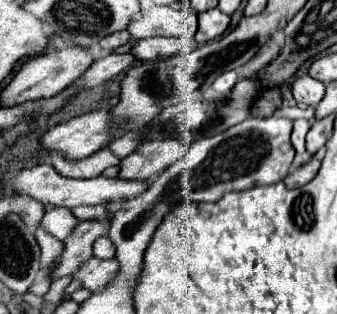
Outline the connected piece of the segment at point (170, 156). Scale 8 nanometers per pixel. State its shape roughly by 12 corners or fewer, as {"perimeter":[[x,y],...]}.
{"perimeter":[[183,140],[141,142],[121,180],[149,180],[183,158]]}

